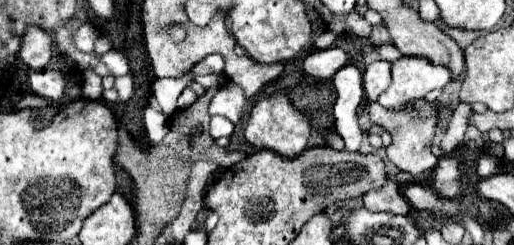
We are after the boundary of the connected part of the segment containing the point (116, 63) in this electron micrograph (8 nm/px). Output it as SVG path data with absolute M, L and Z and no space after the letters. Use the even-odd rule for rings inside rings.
M108 51L106 55L100 55L100 61L108 67L108 71L110 71L114 77L126 75L126 73L130 71L128 59L124 57L122 51Z

